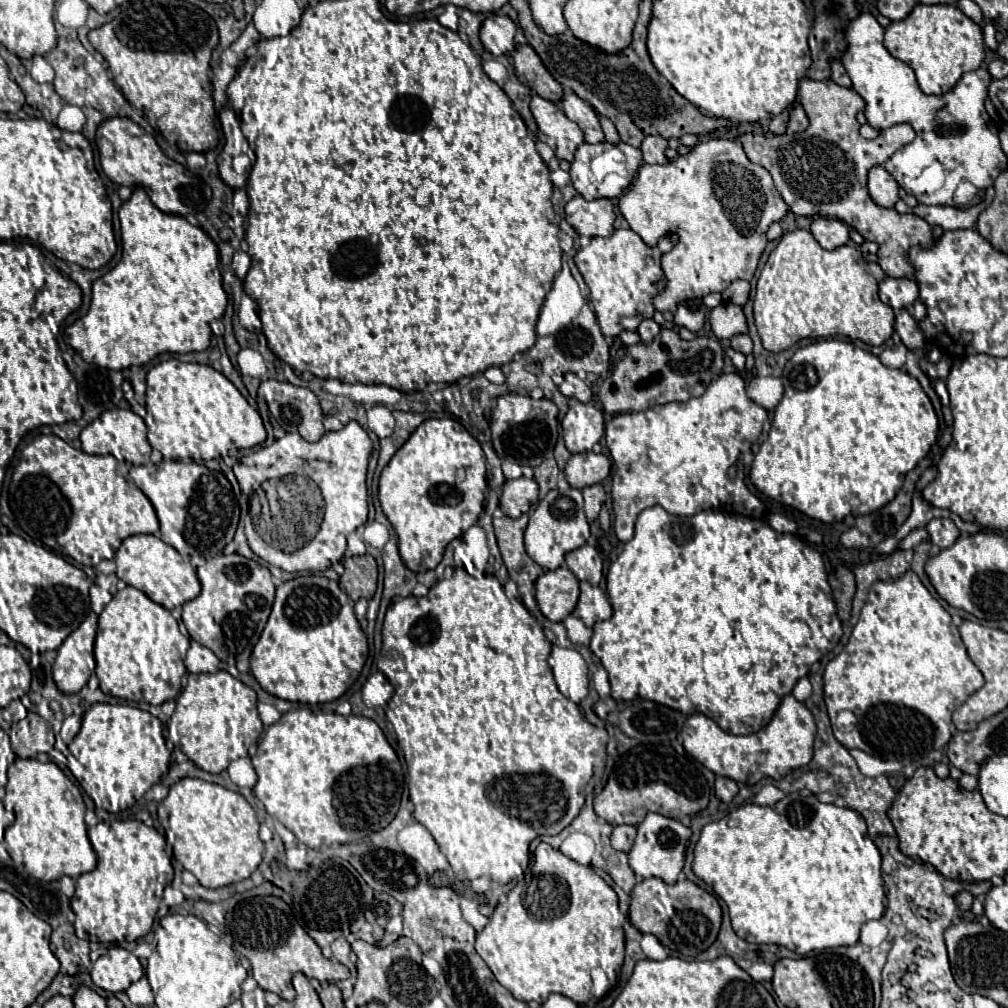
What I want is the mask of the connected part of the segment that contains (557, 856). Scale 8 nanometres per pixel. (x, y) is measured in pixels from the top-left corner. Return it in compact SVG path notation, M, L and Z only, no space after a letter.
M539 843L531 867L531 883L527 887L515 887L509 891L507 899L499 903L489 917L489 923L481 933L477 933L475 949L487 967L493 971L495 979L511 991L519 1001L537 1001L539 1005L551 993L561 993L579 1005L591 1001L589 971L601 967L615 985L617 975L625 957L625 933L621 925L624 916L620 913L617 893L593 871L593 867L583 867L577 861L565 857L561 851L547 843Z

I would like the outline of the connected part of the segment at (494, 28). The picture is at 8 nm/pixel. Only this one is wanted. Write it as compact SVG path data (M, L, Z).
M495 13L489 15L479 29L483 47L493 55L505 55L505 53L513 51L515 33L517 33L515 23L507 15L495 15Z

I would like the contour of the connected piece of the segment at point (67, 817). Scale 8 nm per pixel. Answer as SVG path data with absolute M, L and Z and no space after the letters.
M17 757L9 765L5 792L4 807L15 814L13 825L5 829L5 847L11 859L35 879L57 881L63 877L61 891L73 897L75 879L93 871L97 865L97 855L87 837L85 803L79 787L53 761L41 763L37 759Z

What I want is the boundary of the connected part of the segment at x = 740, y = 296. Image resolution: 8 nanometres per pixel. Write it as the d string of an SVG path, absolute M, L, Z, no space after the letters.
M739 279L739 281L733 281L733 283L721 293L721 297L723 297L723 301L727 301L727 303L745 305L745 303L749 301L749 291L751 291L749 281Z

